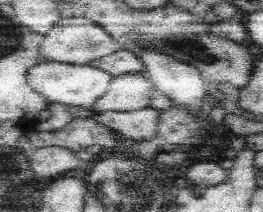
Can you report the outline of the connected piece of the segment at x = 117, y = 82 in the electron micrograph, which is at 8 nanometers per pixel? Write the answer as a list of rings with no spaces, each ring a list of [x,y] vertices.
[[[121,76],[112,78],[109,89],[92,105],[95,113],[133,112],[150,107],[153,88],[146,76]]]

